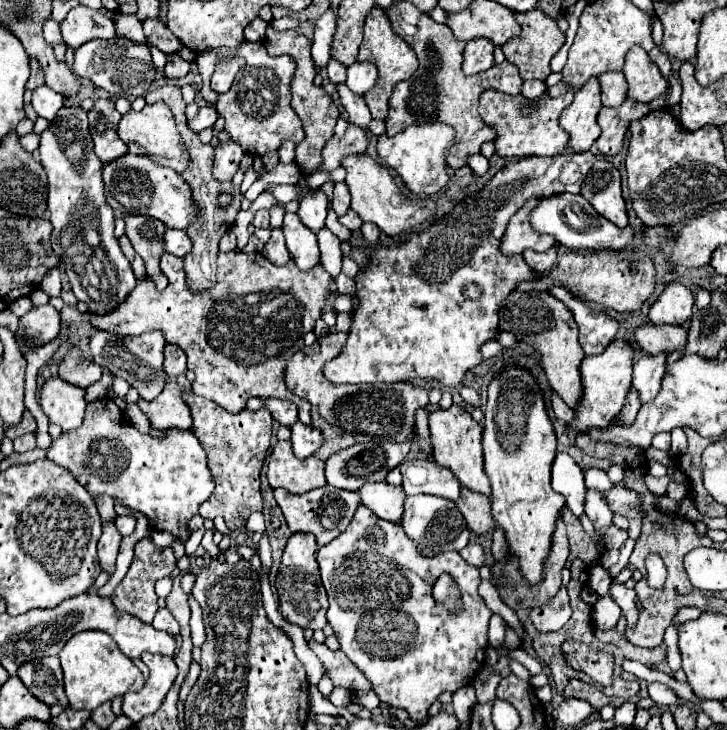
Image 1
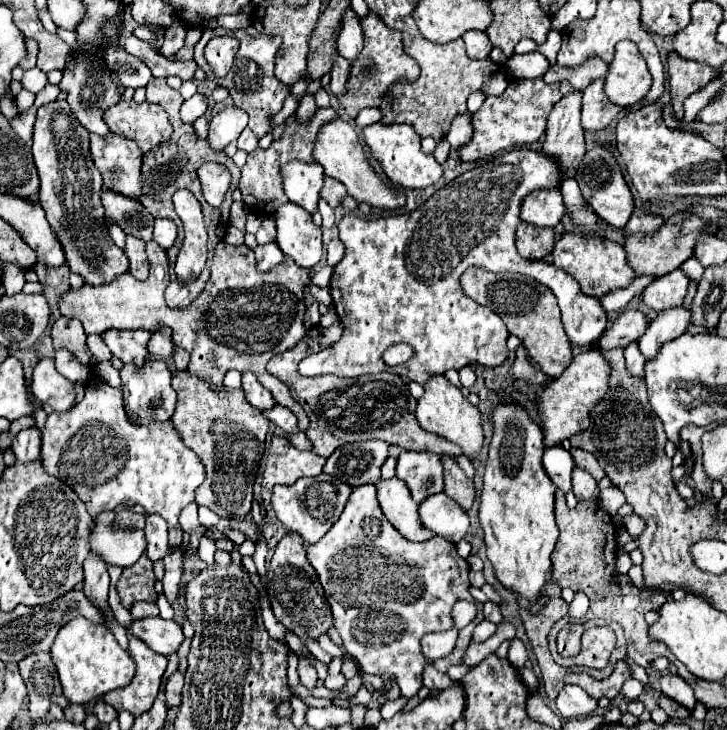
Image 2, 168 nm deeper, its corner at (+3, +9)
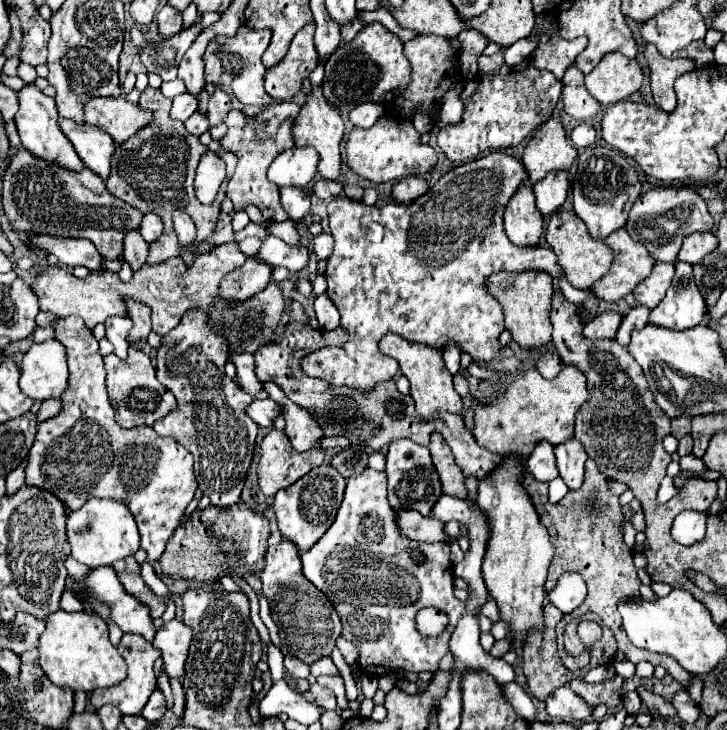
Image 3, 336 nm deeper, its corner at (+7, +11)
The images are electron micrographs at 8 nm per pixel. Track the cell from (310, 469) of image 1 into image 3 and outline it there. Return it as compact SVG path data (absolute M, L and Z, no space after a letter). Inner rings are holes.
M272 429L262 445L260 445L260 463L258 463L258 485L262 489L264 495L274 495L280 489L288 489L294 481L298 481L300 477L304 477L308 471L312 471L314 467L320 467L324 461L324 451L322 449L310 449L308 453L300 453L296 449L292 449L288 437L284 431Z

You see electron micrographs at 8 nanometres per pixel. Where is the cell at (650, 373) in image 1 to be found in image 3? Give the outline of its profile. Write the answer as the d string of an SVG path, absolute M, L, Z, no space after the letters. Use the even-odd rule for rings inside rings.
M678 261L674 267L676 267L676 273L672 277L672 283L670 283L664 299L658 303L658 307L652 309L650 323L664 325L668 329L690 329L690 327L700 325L706 319L708 305L706 305L702 293L698 291L698 287L696 287L696 281L694 281L694 275L692 275L692 265Z

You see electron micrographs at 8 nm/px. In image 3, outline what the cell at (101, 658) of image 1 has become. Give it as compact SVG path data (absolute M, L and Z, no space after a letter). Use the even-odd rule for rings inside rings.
M58 609L52 617L48 617L38 649L44 675L60 687L92 693L98 687L112 687L126 677L124 659L108 639L108 625L86 611L66 613Z

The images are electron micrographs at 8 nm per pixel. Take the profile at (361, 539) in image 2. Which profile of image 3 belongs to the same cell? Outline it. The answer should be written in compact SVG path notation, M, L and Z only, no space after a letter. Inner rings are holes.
M364 469L356 477L350 477L346 483L344 501L338 509L336 521L324 533L324 537L302 555L304 575L314 583L334 605L342 621L342 637L350 639L360 649L360 667L370 675L388 675L398 671L436 671L440 659L448 653L448 639L460 613L464 613L464 603L454 597L452 585L452 563L448 543L420 543L402 537L396 527L396 511L390 507L386 497L386 473L376 469ZM408 549L420 549L428 559L422 565L416 565ZM422 607L436 607L444 611L450 619L448 627L440 637L422 637L416 631L414 615Z

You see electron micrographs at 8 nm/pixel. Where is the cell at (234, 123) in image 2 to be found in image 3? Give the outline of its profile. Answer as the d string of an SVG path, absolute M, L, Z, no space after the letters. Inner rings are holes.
M216 87L214 93L212 93L210 99L208 99L208 113L206 113L206 117L210 119L210 125L222 123L224 117L226 117L226 113L228 113L230 109L232 109L230 97L228 97L220 87Z

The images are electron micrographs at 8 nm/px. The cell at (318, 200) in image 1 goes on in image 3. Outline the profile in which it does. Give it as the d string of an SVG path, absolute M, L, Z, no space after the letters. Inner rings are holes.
M290 147L284 149L270 165L268 179L278 187L300 185L308 187L318 167L318 153L312 147Z

